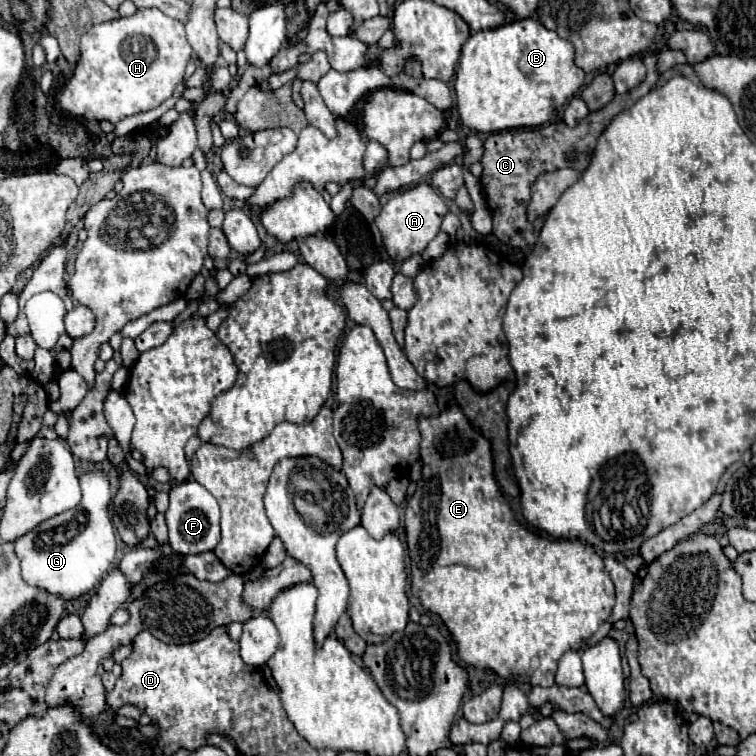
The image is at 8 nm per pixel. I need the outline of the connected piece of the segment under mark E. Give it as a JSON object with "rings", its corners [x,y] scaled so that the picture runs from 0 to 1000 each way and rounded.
{"rings":[[[595,538],[574,554],[571,552],[556,554],[553,565],[558,573],[556,599],[558,599],[561,620],[558,620],[558,634],[553,636],[550,652],[545,655],[545,660],[540,660],[537,684],[534,684],[534,697],[537,697],[537,710],[540,710],[540,731],[542,731],[542,742],[545,742],[542,745],[542,776],[545,776],[542,782],[545,782],[545,787],[561,800],[561,806],[582,813],[595,843],[603,851],[603,861],[606,861],[608,874],[614,874],[616,880],[624,880],[630,885],[653,888],[659,896],[677,901],[677,903],[701,903],[704,909],[706,906],[728,909],[733,903],[733,893],[735,893],[735,882],[738,882],[741,869],[749,861],[765,861],[770,856],[770,851],[775,845],[780,845],[810,811],[812,774],[810,774],[807,763],[799,758],[796,737],[786,729],[783,721],[778,721],[772,716],[730,716],[722,710],[712,710],[701,700],[683,692],[683,684],[680,684],[675,668],[667,663],[664,652],[659,649],[659,639],[656,639],[653,626],[651,626],[648,586],[643,578],[638,578],[638,573],[630,565],[624,565],[624,560],[614,552],[608,538]]]}

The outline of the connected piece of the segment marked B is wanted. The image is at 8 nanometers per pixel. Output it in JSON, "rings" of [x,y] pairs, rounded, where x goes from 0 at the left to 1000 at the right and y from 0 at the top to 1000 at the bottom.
{"rings":[[[685,25],[622,46],[611,60],[603,97],[603,139],[616,168],[656,176],[722,163],[772,110],[775,97],[759,86],[759,62],[709,25]]]}

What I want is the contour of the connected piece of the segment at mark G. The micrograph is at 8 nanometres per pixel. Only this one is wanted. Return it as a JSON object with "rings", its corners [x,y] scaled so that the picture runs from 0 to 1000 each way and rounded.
{"rings":[[[114,623],[106,628],[108,665],[87,679],[53,692],[40,705],[19,716],[19,731],[26,739],[29,766],[85,795],[103,792],[132,774],[153,734],[153,705],[146,689],[143,665],[148,663],[143,631],[138,623]]]}

